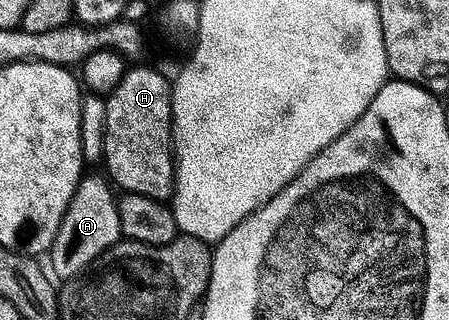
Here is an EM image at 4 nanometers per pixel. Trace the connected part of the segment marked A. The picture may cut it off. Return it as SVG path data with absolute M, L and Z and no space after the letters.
M84 176L65 211L61 227L57 231L57 239L49 254L50 272L60 282L63 280L63 283L70 283L76 277L84 276L98 257L105 255L122 240L124 240L124 235L116 190L106 176Z

